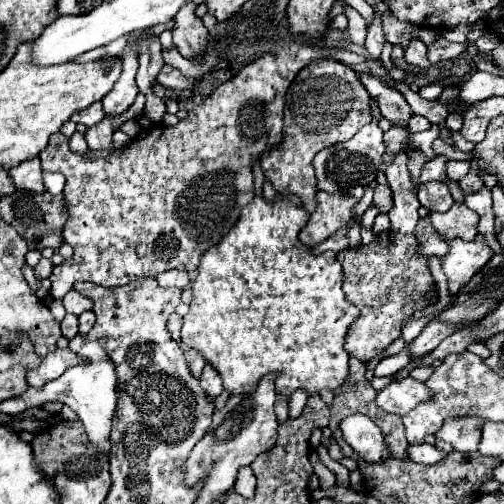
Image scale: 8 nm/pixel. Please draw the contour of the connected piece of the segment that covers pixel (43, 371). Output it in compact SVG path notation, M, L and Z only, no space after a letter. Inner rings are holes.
M58 348L58 350L54 350L52 354L48 354L38 368L28 370L26 380L28 380L30 386L42 388L46 382L56 380L56 378L62 376L68 368L72 368L72 366L76 366L76 364L82 364L82 362L84 362L84 358L78 356L76 352L72 352L72 350L68 350L68 348L66 348L66 350L60 350L60 348Z

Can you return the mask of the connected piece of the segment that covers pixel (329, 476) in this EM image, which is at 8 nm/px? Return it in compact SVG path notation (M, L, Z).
M312 454L310 456L310 462L312 462L312 466L314 466L314 472L316 472L316 476L320 478L320 488L332 488L334 484L336 484L336 478L334 478L334 474L318 460L318 456L316 454Z

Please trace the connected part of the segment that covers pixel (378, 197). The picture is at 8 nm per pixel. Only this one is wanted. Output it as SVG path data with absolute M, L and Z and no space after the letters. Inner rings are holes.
M376 186L374 188L374 204L380 206L382 212L388 212L392 208L392 194L386 194L386 186Z

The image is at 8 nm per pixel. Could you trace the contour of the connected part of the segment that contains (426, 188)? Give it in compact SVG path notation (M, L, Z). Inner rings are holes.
M438 180L424 182L418 188L418 200L430 212L448 212L448 208L454 204L448 186L444 182L438 182Z

